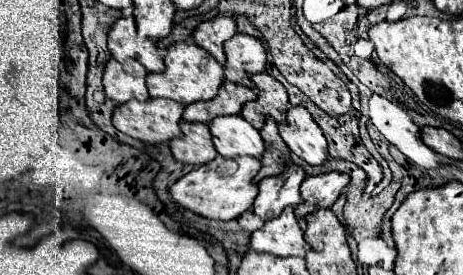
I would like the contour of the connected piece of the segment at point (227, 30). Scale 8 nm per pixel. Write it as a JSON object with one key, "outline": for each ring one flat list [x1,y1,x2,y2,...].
{"outline":[[217,16,213,20,207,20,199,24,193,32,193,42,207,50,219,64,225,64,225,52,223,42,237,34,235,20,231,16]]}

